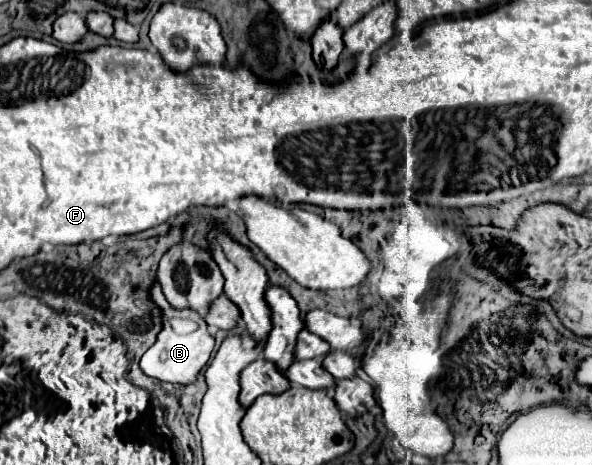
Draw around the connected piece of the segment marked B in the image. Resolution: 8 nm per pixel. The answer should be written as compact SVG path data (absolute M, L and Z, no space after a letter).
M154 284L150 294L152 294L152 300L164 310L164 328L158 334L156 344L142 356L140 368L146 376L152 376L156 380L180 384L180 386L192 386L196 384L198 374L202 374L210 362L214 338L208 334L206 322L202 320L200 314L192 310L172 310L158 284Z

